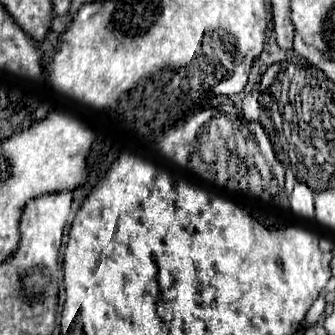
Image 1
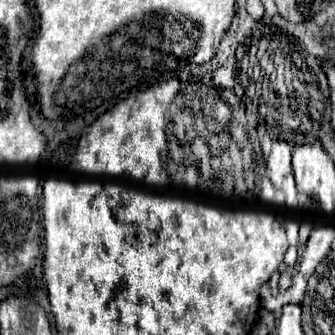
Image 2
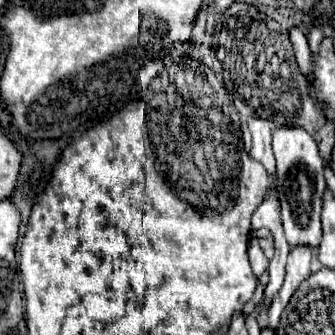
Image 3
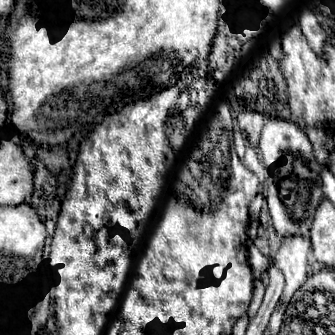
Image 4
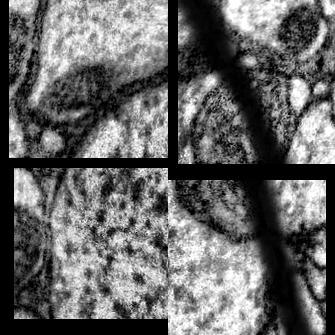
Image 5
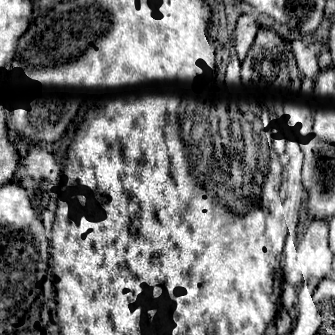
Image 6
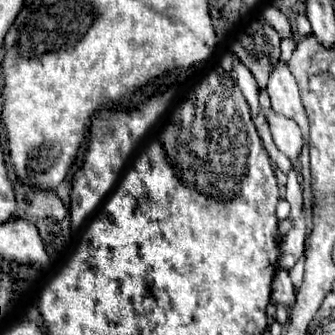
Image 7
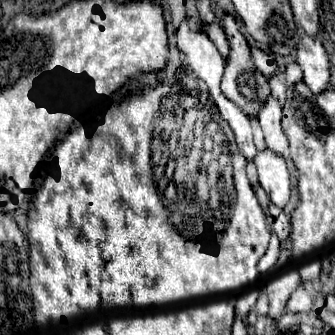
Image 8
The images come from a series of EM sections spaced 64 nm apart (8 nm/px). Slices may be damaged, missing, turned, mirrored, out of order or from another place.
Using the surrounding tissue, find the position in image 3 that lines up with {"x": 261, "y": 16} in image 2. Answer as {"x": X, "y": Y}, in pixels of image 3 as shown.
{"x": 235, "y": 1}

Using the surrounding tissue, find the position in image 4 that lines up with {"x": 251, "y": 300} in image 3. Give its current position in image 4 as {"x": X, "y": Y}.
{"x": 253, "y": 304}

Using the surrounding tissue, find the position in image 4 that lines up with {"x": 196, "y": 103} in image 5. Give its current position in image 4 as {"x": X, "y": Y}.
{"x": 160, "y": 113}

